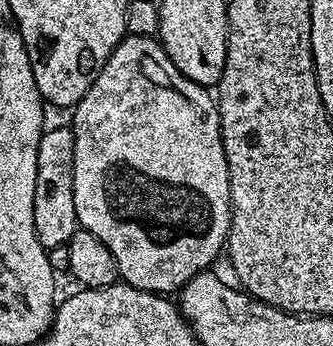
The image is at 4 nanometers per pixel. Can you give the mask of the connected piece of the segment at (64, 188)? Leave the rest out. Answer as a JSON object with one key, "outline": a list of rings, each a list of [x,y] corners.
{"outline":[[[73,128],[50,129],[43,132],[36,155],[36,195],[34,196],[34,226],[40,243],[49,251],[64,245],[80,228],[76,203],[72,195],[74,178]]]}

